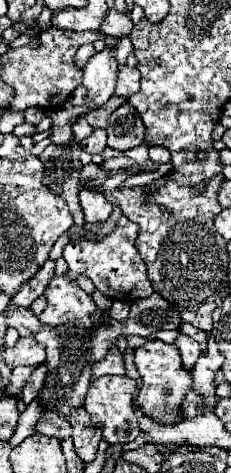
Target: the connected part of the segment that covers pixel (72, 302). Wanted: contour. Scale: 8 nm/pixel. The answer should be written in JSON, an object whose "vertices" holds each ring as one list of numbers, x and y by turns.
{"vertices":[[56,276,46,290,48,306,38,316,38,320,46,326,78,326,78,328,94,328,92,314,98,310,92,296,78,288,76,280,68,276]]}

